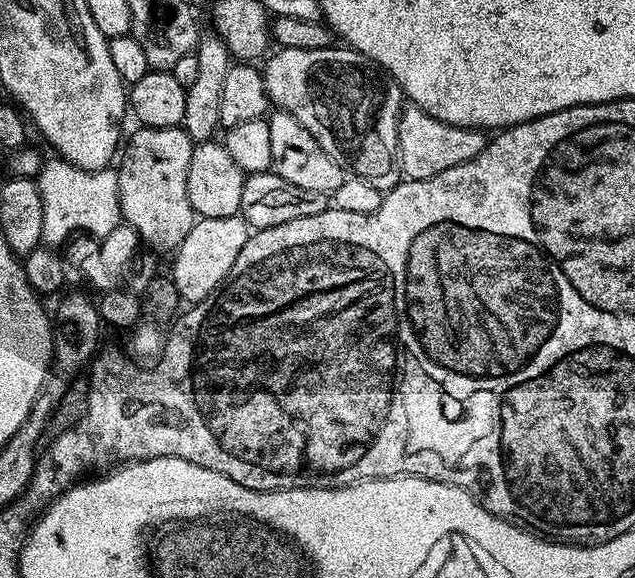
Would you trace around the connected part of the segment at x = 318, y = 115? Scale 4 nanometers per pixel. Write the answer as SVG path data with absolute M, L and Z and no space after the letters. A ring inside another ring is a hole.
M331 46L321 48L320 50L278 48L277 51L265 61L265 63L267 62L266 68L264 67L264 71L262 72L262 77L266 83L266 92L270 95L271 105L277 106L279 109L294 115L296 120L308 130L308 134L312 134L312 138L316 138L316 142L320 142L320 146L324 146L326 153L331 156L341 168L346 169L347 173L363 176L365 180L375 182L387 180L387 185L393 186L399 183L400 180L400 165L398 163L398 113L401 112L404 107L404 93L400 85L391 78L390 73L387 72L385 68L382 68L379 64L375 64L373 60L369 60L366 55L362 52L358 52L354 48L349 46L338 47L339 46Z

